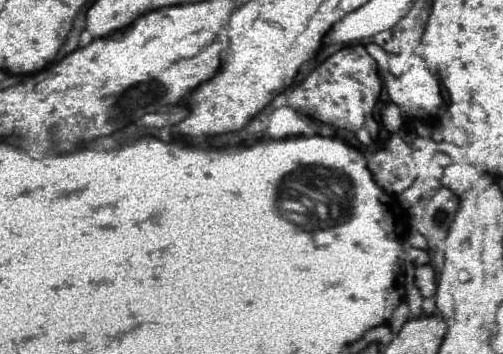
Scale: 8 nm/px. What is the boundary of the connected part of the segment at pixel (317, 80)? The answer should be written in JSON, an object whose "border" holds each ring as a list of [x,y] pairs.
{"border":[[[363,45],[343,47],[323,63],[319,63],[307,77],[291,91],[289,103],[303,113],[315,113],[321,119],[345,119],[353,125],[365,125],[371,135],[377,135],[377,121],[371,117],[381,93],[381,80],[376,62]]]}

